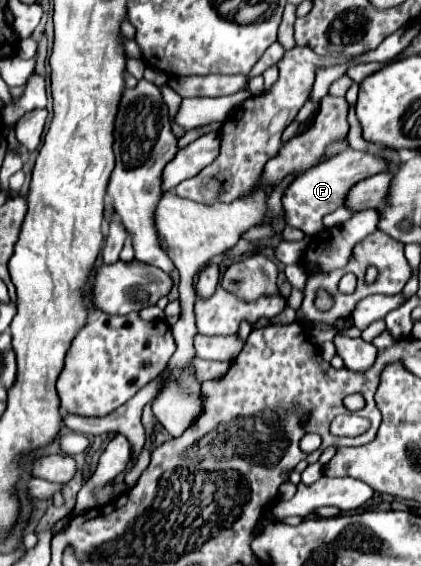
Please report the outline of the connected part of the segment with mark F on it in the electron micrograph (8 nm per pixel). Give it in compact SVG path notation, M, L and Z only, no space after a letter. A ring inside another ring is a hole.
M347 148L341 154L321 162L321 166L317 164L313 170L309 170L309 174L295 178L295 182L285 190L283 210L285 210L287 224L303 230L307 236L319 234L321 230L325 230L323 216L345 206L345 198L347 198L349 190L355 186L355 182L361 182L361 180L365 180L373 174L385 172L385 170L389 170L389 160L385 160L383 156L359 152L353 148Z

